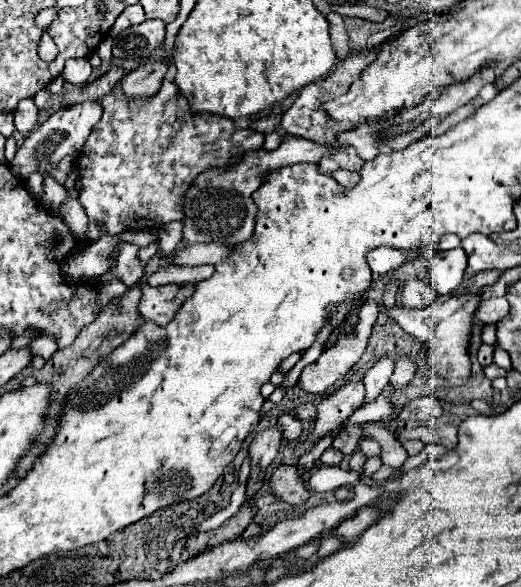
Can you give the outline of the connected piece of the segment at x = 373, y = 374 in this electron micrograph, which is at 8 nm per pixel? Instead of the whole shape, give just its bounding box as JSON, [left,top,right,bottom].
[362,356,394,404]

